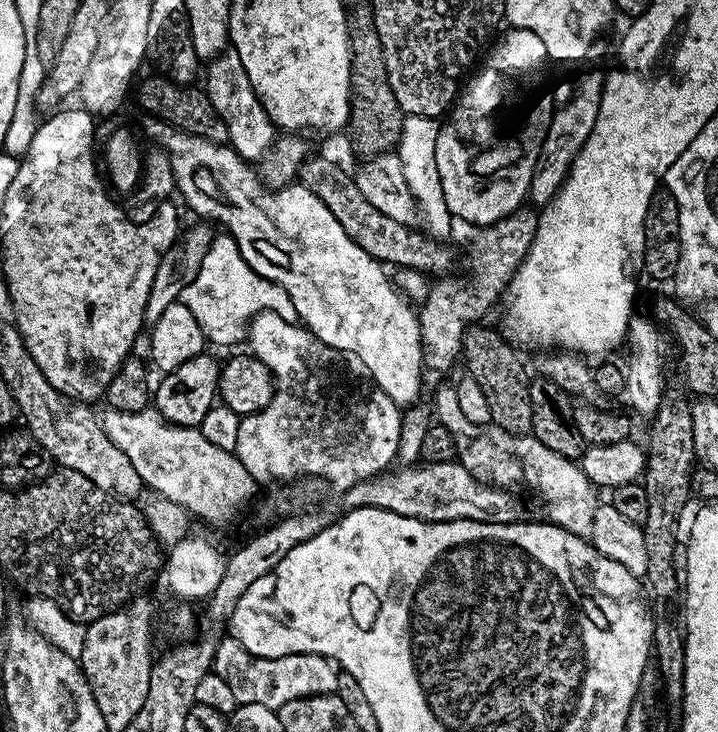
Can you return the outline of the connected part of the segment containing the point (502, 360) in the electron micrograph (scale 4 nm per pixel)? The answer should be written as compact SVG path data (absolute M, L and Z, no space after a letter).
M480 326L465 327L462 333L462 356L464 352L467 375L478 382L478 386L482 386L486 406L490 406L491 423L516 436L531 433L532 407L528 397L525 361L520 361L520 356L516 353L519 351L497 329L496 333L492 328L476 327Z

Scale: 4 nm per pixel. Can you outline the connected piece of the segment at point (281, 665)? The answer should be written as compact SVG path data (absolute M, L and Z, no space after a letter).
M235 638L221 639L212 659L214 673L222 678L234 694L237 705L261 704L278 710L286 702L306 696L331 696L336 691L337 669L327 656L316 652L295 652L282 658L251 656Z

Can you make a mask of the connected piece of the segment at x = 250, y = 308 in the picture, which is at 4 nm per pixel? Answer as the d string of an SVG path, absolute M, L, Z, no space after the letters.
M224 232L211 239L196 278L182 290L178 300L194 314L205 341L211 345L230 346L243 343L251 319L262 311L274 312L284 320L297 319L294 304L286 290L250 269L238 250L236 240Z

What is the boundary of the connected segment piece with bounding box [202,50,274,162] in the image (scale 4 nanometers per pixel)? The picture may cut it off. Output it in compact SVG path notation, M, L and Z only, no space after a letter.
M225 50L207 61L206 68L208 68L208 77L202 81L202 84L218 118L222 118L227 143L240 157L249 162L267 157L274 143L274 125L266 114L262 102L258 102L258 94L254 94L254 86L250 86L250 78L246 78L242 58L238 58L235 50Z

